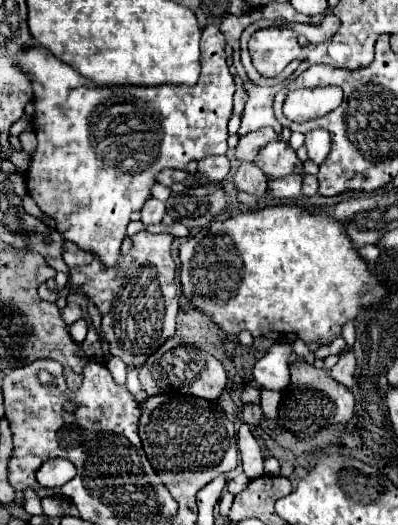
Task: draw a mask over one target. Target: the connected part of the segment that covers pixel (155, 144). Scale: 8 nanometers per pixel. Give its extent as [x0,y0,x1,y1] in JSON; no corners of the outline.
[18,26,234,268]

